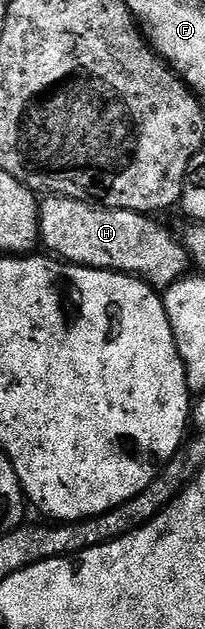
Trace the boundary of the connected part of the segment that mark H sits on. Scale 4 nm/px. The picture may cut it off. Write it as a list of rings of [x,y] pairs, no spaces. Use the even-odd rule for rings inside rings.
[[[47,196],[40,203],[37,217],[39,238],[48,253],[69,264],[80,264],[83,268],[96,268],[106,272],[124,272],[126,276],[136,276],[156,290],[167,288],[181,277],[188,275],[189,257],[187,249],[158,224],[158,219],[141,212],[117,210],[92,206],[86,200],[70,200],[68,196]]]

